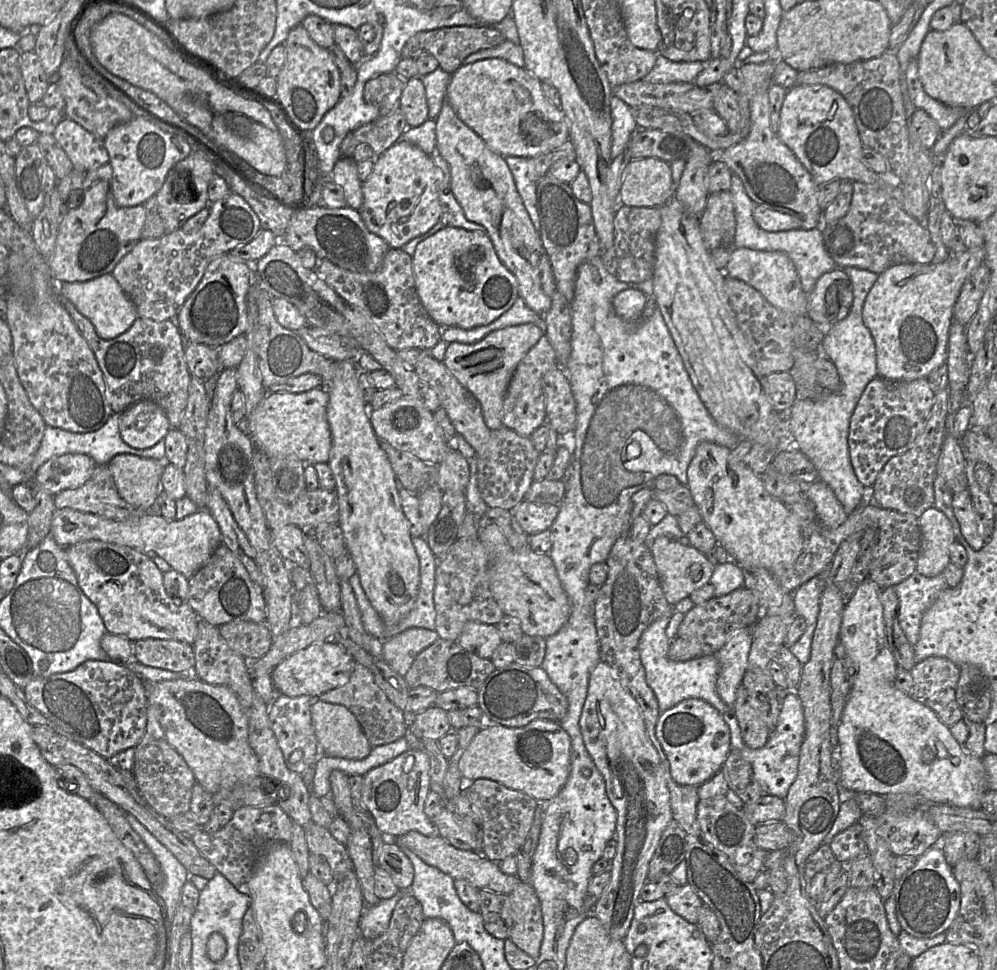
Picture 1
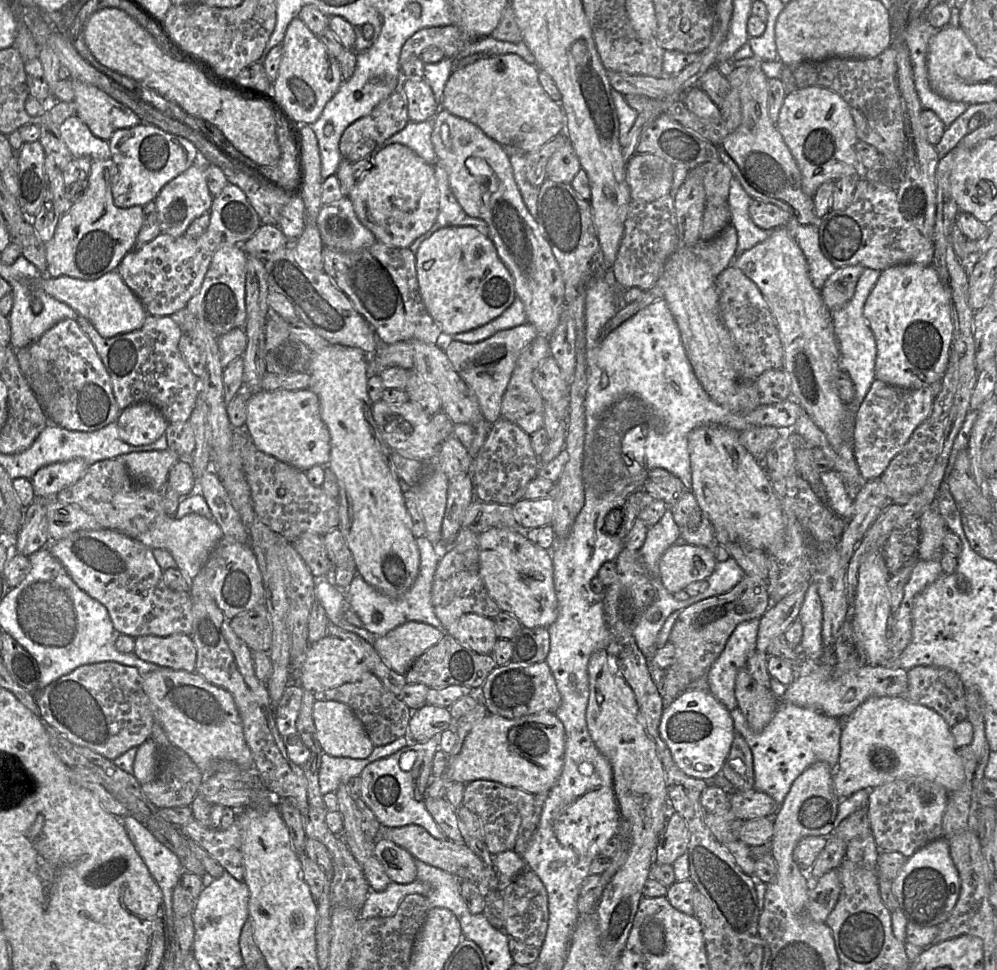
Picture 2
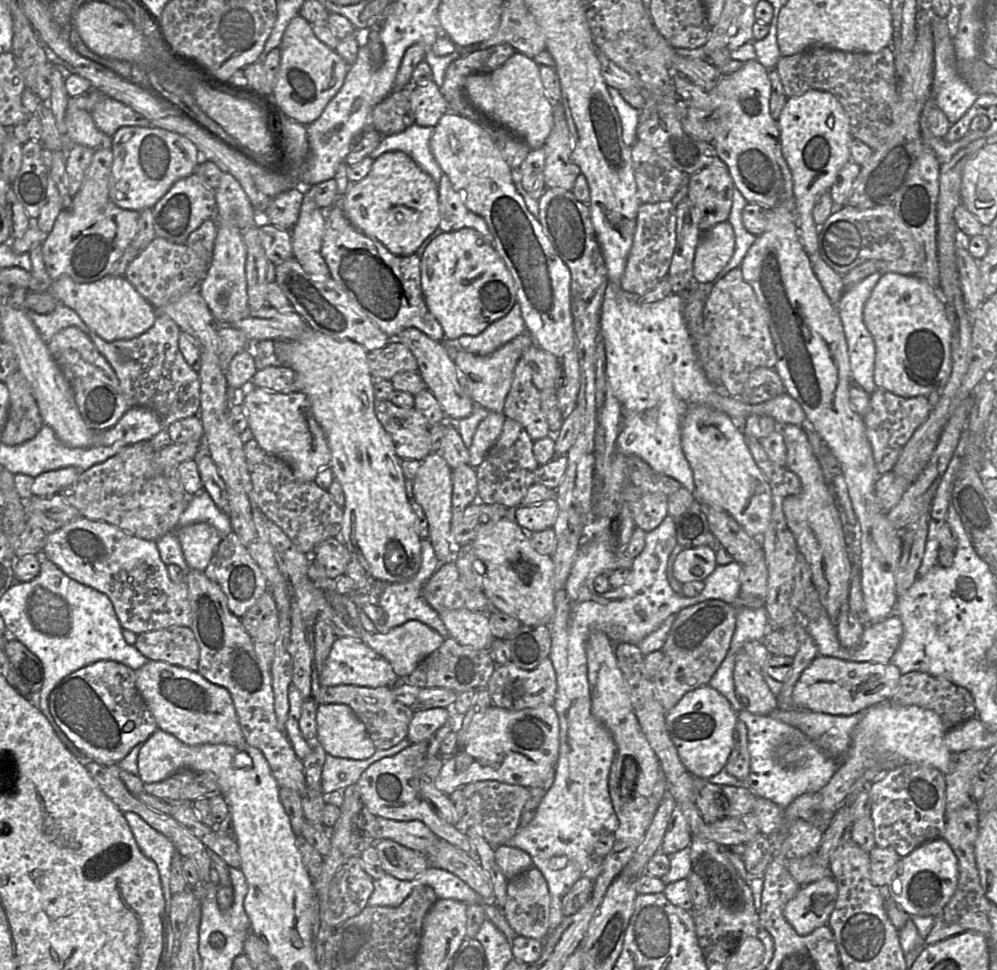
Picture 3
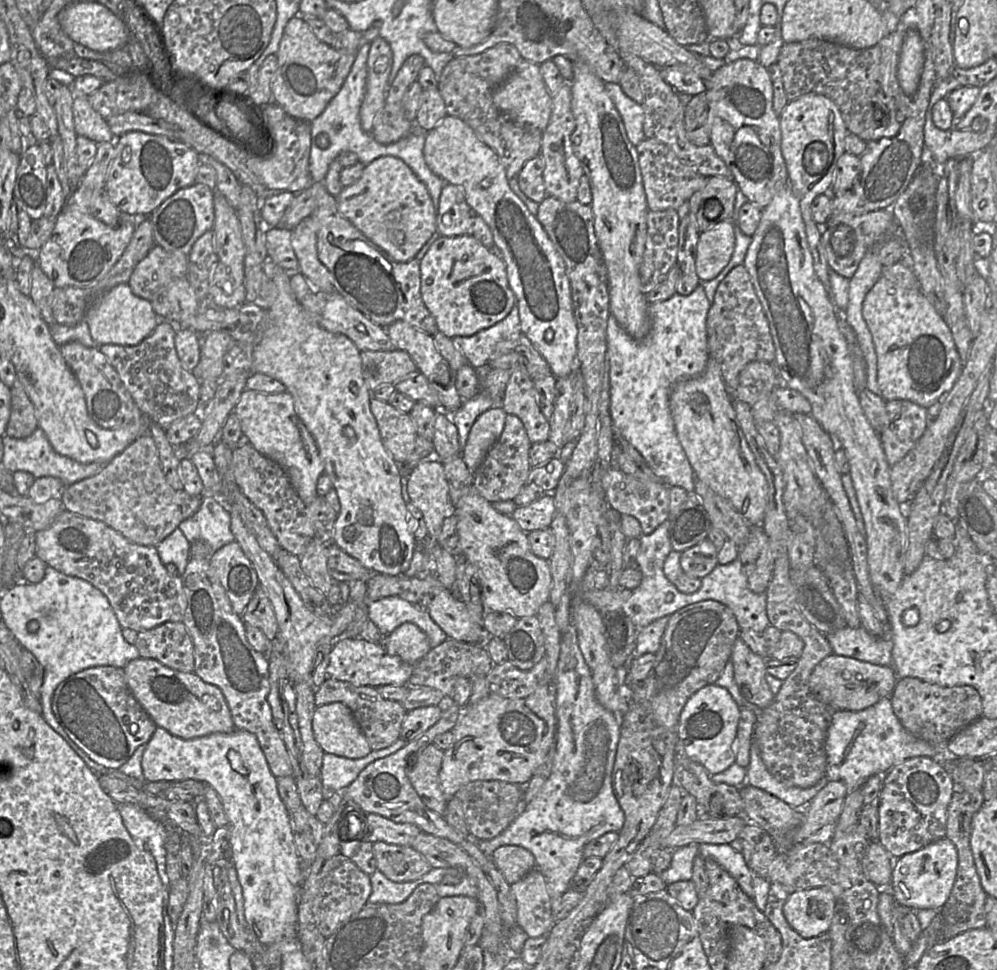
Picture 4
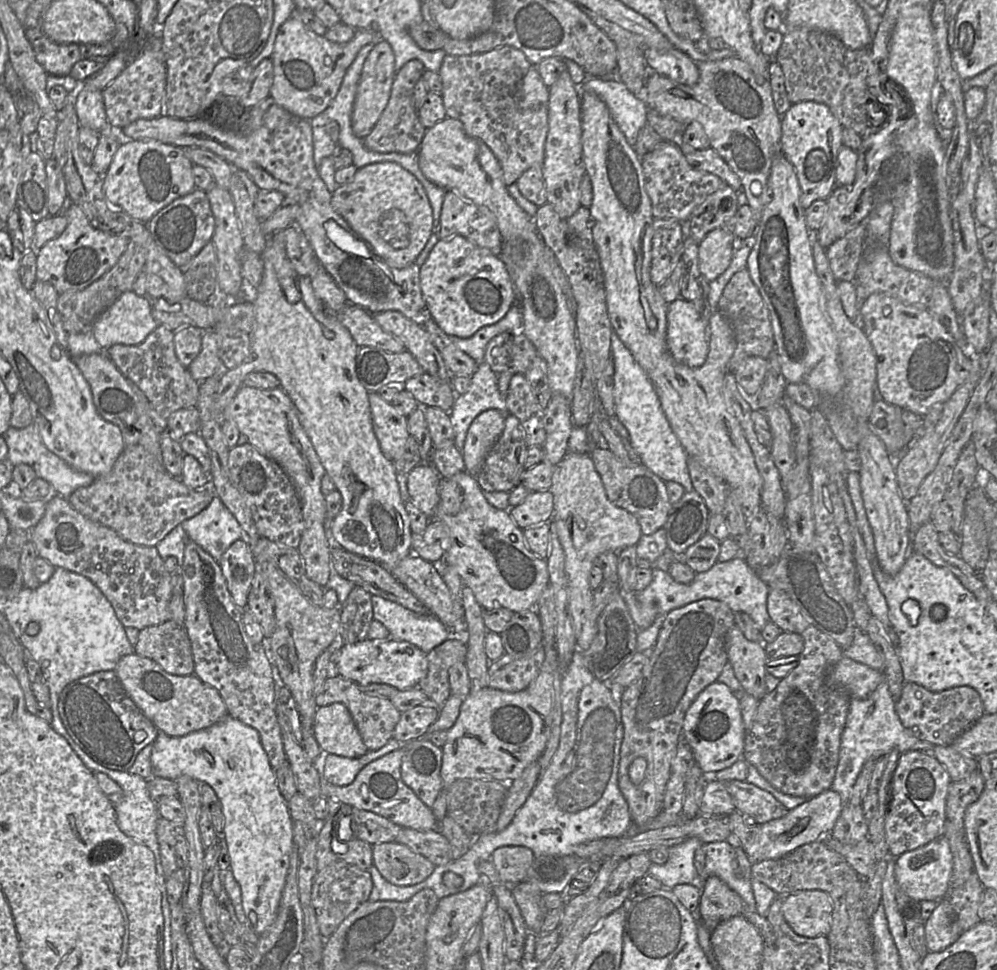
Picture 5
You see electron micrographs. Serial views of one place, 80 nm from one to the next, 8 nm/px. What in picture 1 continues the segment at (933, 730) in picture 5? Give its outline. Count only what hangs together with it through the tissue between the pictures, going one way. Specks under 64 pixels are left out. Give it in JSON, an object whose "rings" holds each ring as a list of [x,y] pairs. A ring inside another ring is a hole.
{"rings":[[[931,656],[909,671],[913,686],[908,695],[932,709],[947,727],[963,719],[956,699],[960,667],[949,659]]]}

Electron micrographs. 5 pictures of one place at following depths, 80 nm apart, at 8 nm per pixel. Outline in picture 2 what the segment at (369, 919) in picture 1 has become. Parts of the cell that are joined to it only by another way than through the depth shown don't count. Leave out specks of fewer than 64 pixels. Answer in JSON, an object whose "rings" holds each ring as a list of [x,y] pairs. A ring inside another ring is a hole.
{"rings":[[[417,879],[409,884],[399,884],[391,881],[382,892],[370,891],[364,906],[359,912],[359,918],[393,916],[402,900],[414,893],[428,897],[432,893],[432,887]]]}

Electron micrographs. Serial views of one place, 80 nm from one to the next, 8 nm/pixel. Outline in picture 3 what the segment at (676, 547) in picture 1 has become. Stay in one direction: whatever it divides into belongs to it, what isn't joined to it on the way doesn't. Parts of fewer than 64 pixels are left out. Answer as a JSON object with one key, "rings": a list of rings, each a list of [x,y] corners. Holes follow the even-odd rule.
{"rings":[[[709,545],[685,548],[673,564],[673,575],[681,584],[704,581],[716,567],[716,552]]]}

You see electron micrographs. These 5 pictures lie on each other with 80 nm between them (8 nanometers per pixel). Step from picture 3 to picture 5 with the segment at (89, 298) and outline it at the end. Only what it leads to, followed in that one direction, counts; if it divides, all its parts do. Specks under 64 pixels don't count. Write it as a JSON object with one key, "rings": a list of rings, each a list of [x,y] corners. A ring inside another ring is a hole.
{"rings":[[[126,291],[99,315],[92,333],[99,345],[107,349],[116,344],[140,344],[157,326],[150,299]]]}

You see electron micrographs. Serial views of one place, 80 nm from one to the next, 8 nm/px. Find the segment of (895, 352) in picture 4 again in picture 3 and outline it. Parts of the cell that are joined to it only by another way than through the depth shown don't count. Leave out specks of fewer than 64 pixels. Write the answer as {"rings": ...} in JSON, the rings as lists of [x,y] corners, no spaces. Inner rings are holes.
{"rings":[[[883,274],[864,305],[863,320],[875,343],[874,382],[877,388],[904,398],[927,397],[933,391],[941,394],[952,370],[952,334],[945,304],[934,288],[916,275]]]}

